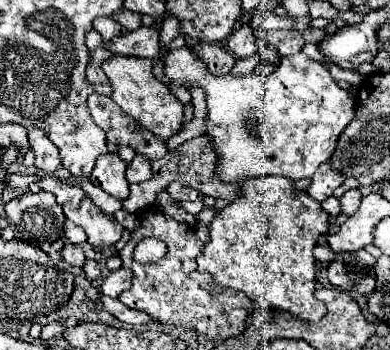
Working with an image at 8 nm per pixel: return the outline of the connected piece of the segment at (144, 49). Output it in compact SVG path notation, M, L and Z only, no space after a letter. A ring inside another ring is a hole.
M141 26L125 36L115 36L113 40L103 42L103 48L113 50L115 54L139 56L139 58L155 58L159 54L159 36L161 30L155 26Z

